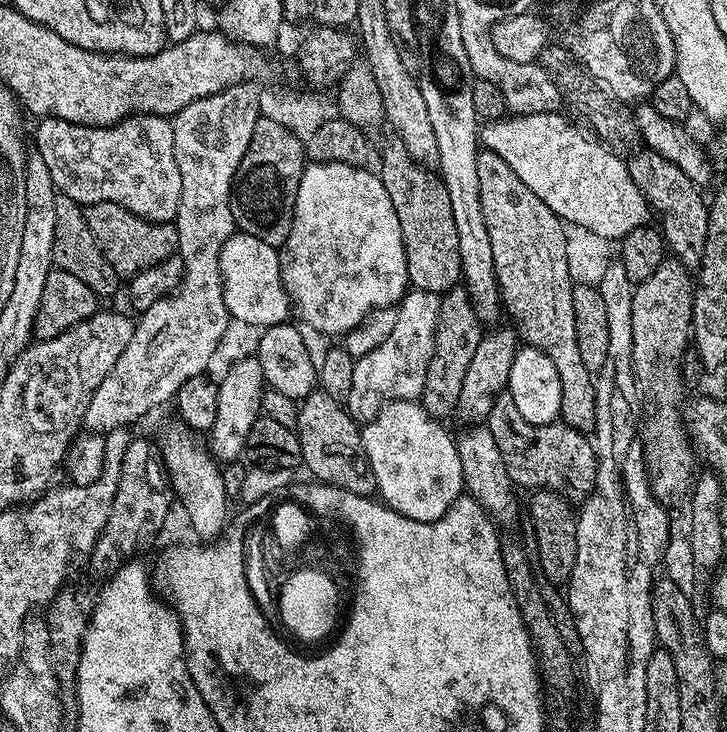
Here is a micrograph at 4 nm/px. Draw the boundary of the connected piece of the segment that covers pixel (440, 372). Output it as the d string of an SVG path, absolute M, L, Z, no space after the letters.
M457 286L443 293L440 297L432 361L426 374L426 386L422 397L424 408L432 417L445 418L444 416L457 411L462 394L462 378L466 378L470 358L474 358L474 350L478 350L481 335L482 321L472 304L472 296L467 287Z

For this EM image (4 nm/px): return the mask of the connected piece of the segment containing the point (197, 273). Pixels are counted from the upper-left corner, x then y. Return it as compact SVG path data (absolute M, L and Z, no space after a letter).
M184 266L184 277L180 280L180 285L169 296L164 296L154 302L154 306L139 313L135 321L136 329L126 350L122 350L122 358L114 362L110 374L102 378L102 386L94 390L90 406L86 406L83 427L92 434L107 434L116 428L128 428L135 420L142 419L151 408L156 408L167 400L169 403L185 382L209 371L208 367L220 348L220 339L228 332L228 324L230 325L230 317L226 310L222 270L190 270L190 266Z

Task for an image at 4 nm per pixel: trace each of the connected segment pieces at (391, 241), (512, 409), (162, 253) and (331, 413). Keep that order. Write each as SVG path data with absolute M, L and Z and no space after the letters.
M325 159L320 163L324 164L309 163L302 174L290 234L279 249L280 269L295 315L297 312L314 331L340 338L374 310L399 305L410 288L408 263L402 226L398 226L394 202L390 202L390 194L386 194L379 175L368 172L367 167L346 166L342 160Z
M507 390L501 392L494 402L494 410L490 410L486 426L490 434L494 434L494 443L502 454L502 462L506 462L506 470L513 485L527 490L549 488L551 492L567 496L573 502L583 501L593 495L598 479L598 452L593 441L589 437L587 440L584 437L587 435L581 429L572 428L563 422L526 422Z
M114 202L87 205L84 217L102 254L106 254L106 262L110 262L110 266L114 266L114 270L122 278L131 278L142 270L150 270L150 266L158 266L158 262L166 262L166 258L177 255L180 251L175 223L144 220Z
M314 390L299 401L300 413L295 429L302 446L302 464L313 472L317 481L331 484L350 494L367 496L377 495L374 470L362 446L361 425L352 419L347 407L341 401L330 398L323 390Z

